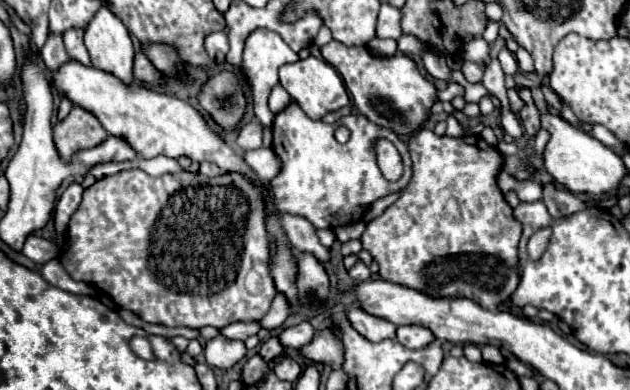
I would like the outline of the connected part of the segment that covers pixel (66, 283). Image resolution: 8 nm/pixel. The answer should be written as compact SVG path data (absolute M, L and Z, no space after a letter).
M51 259L49 263L43 265L41 269L41 275L53 285L53 287L59 287L63 291L69 291L69 293L79 293L79 295L91 295L95 289L91 285L83 285L81 281L73 281L67 271L59 265L57 259Z

